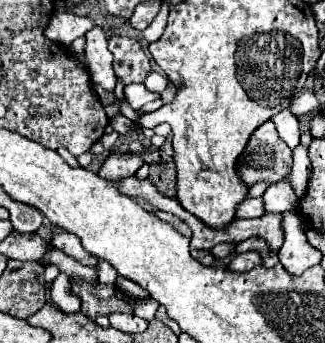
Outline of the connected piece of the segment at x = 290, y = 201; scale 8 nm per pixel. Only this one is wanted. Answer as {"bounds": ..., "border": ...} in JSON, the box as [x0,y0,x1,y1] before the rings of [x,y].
{"bounds":[264,179,298,213],"border":[[[282,179],[280,183],[272,183],[266,193],[264,193],[264,203],[268,213],[284,213],[284,211],[294,211],[298,207],[298,197],[290,185],[288,179]]]}

